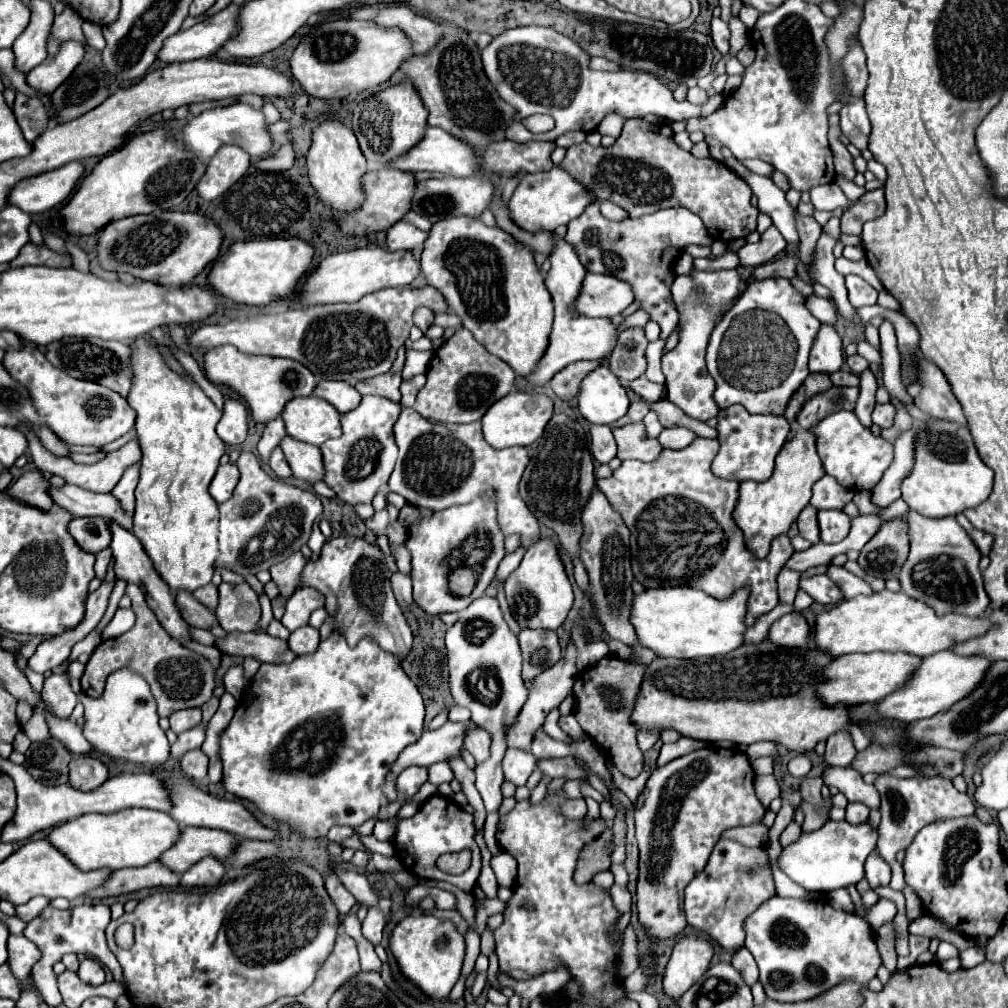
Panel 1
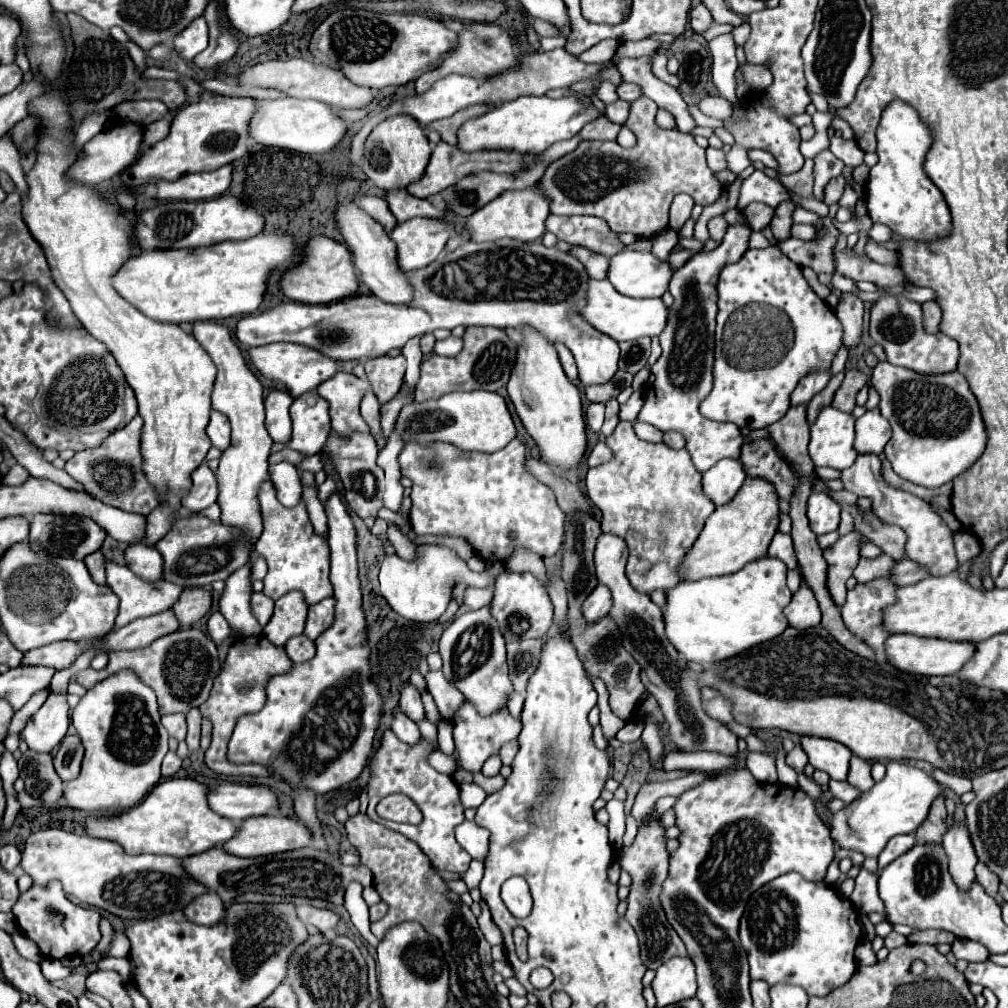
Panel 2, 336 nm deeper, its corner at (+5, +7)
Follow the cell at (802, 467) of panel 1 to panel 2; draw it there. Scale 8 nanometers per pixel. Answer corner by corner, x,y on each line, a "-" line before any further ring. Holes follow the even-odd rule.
746,479
736,497
708,517
698,541
680,565
680,575
688,581
730,575
740,571
746,563
764,557
774,533
778,531
778,513
778,495
774,487
768,481

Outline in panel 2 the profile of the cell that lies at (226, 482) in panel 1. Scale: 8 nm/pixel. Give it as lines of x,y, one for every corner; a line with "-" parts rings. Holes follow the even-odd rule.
202,463
194,473
192,473
192,487
190,491
182,497
182,507
190,513
198,513
206,507
210,507
216,497
218,497
218,481
216,481
216,475
214,471

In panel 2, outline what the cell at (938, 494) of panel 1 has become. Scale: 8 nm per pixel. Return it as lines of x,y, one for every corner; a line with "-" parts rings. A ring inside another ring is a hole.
878,363
874,367
870,385
878,391
880,395
880,413
886,417
892,425
892,439
888,441
884,455
892,463
892,469
922,487
940,487
948,481
952,481
956,475
966,471
984,451
984,445
988,441
984,419
978,407
978,401
974,393
970,391
970,385
966,377
956,369
950,373
940,373
940,375
924,375
924,373
914,373
912,369
906,367
894,367
890,363

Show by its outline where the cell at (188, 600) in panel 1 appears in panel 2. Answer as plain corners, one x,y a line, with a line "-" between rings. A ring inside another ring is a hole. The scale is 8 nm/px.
144,543
128,545
124,551
126,565
144,581
158,581
162,575
162,555

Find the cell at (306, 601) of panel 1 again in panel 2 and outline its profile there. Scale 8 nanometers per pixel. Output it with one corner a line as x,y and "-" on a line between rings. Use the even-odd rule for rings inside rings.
286,593
276,601
274,615
264,627
264,637
276,647
284,647
290,637
296,637
304,631
306,611
308,605
302,593

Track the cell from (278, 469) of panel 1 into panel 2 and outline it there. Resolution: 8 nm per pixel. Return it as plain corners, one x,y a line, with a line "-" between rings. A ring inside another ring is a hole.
276,463
270,465
270,481
274,483
276,497
284,507
296,507
302,499
302,483
294,465

